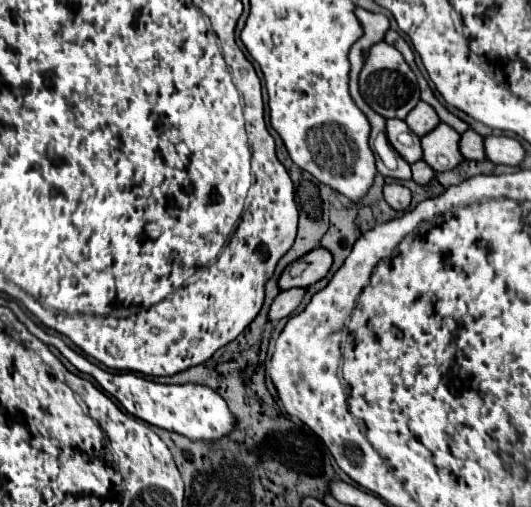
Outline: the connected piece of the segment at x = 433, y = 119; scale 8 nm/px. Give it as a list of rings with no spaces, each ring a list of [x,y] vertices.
[[[418,102],[418,106],[406,116],[406,124],[418,136],[432,132],[432,128],[436,128],[436,122],[440,122],[440,118],[436,116],[436,110],[432,110],[430,104],[424,104],[424,102]]]

